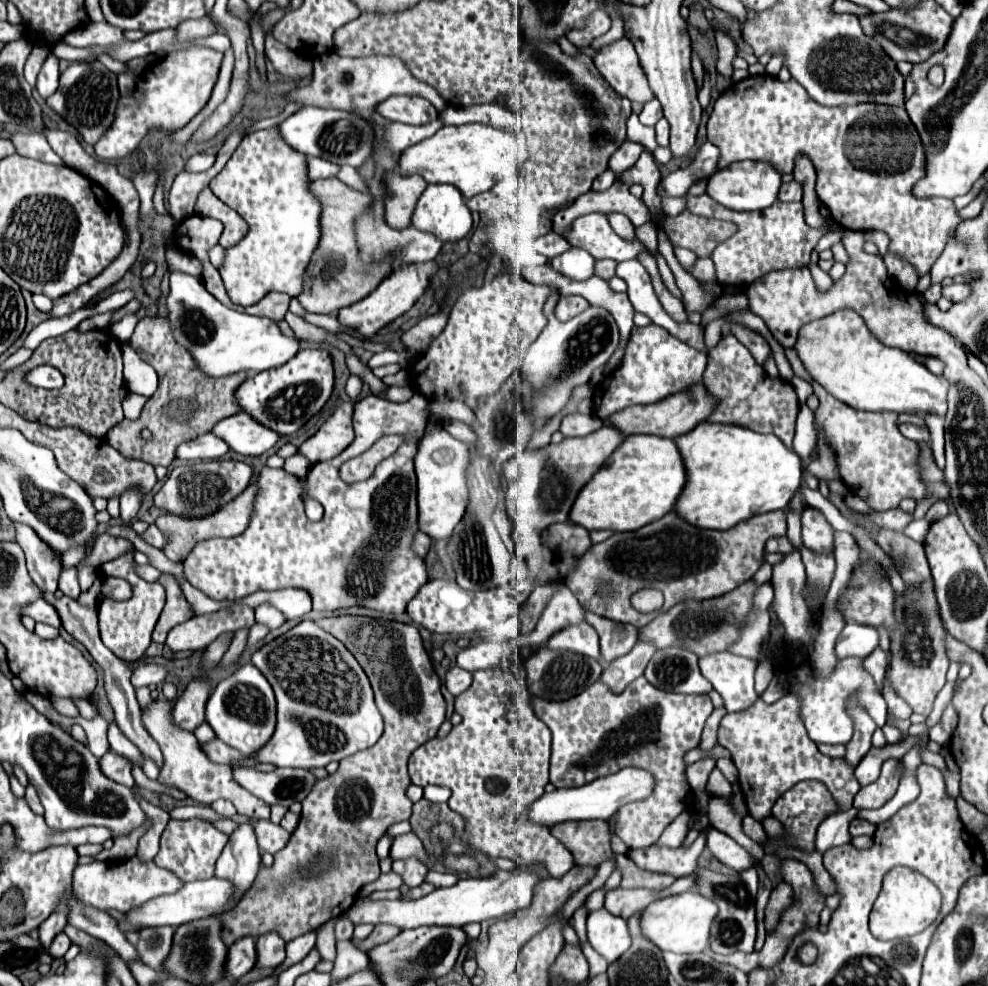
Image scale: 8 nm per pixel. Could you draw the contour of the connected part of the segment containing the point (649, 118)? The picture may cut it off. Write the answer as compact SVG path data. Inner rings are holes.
M652 99L652 101L648 101L644 107L642 107L642 111L640 111L640 123L642 125L656 125L660 119L662 119L664 115L662 115L662 105L660 105L660 101L658 99Z

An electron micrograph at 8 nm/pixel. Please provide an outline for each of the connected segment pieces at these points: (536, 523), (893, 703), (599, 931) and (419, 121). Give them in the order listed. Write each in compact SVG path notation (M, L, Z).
M604 425L586 437L566 437L556 445L550 443L546 449L526 449L508 459L504 463L506 513L510 515L514 527L532 533L542 531L552 523L568 521L568 513L578 491L590 481L590 477L604 465L620 443L620 431Z
M884 681L884 699L886 699L886 703L888 703L888 709L890 709L890 713L894 715L894 717L900 717L900 719L908 719L910 717L910 713L912 713L912 709L908 707L908 703L906 701L902 701L896 693L894 693L894 689L890 687L890 683L888 681Z
M596 909L588 913L586 923L588 943L608 961L614 963L630 947L630 933L622 917L612 915L608 909Z
M392 95L386 101L382 101L376 107L376 111L390 121L400 121L410 125L424 125L438 117L434 105L428 99L416 95Z

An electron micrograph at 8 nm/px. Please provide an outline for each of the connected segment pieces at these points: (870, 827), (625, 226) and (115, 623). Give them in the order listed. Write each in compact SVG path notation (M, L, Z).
M854 819L850 823L850 833L852 833L852 837L858 837L858 835L874 835L874 823L868 823L864 819Z
M608 213L608 221L612 225L612 229L626 241L634 241L636 235L634 235L634 225L628 217L624 217L622 213Z
M126 553L110 563L104 563L100 567L102 575L106 577L122 577L132 585L132 599L128 601L112 601L106 599L102 601L102 605L98 605L98 619L100 619L100 637L102 643L120 659L126 661L136 661L140 659L148 645L150 645L150 635L154 631L154 625L160 617L160 611L164 607L164 589L160 583L148 583L144 579L140 579L134 569L132 569L132 553Z

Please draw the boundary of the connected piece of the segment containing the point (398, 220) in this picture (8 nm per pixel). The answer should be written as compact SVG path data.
M398 171L386 177L386 223L392 229L406 229L412 225L412 213L418 197L426 189L426 181L420 175L402 177Z

